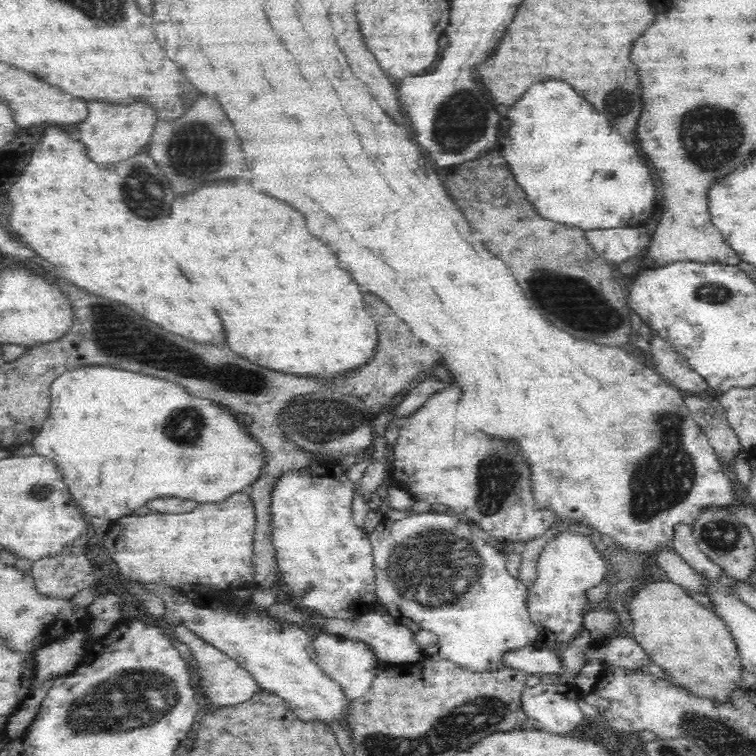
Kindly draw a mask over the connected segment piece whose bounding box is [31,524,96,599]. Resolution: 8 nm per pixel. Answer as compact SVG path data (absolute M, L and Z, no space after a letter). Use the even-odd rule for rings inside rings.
M89 524L86 529L72 544L68 544L59 553L48 555L44 558L35 560L32 564L31 571L35 578L35 585L38 592L50 595L54 598L71 598L74 594L78 594L84 588L90 588L96 580L96 572L94 572L94 565L88 556L87 543L91 537L95 535L96 530Z

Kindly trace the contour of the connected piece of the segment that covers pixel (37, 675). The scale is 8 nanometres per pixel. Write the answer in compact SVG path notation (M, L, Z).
M68 634L50 642L48 646L40 648L34 656L33 678L36 684L44 684L48 680L62 677L74 669L83 660L84 636L82 634Z

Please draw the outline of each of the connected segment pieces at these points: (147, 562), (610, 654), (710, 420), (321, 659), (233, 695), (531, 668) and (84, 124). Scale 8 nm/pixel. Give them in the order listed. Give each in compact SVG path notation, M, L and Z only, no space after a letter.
M247 491L240 492L222 502L202 503L190 514L151 513L116 519L102 536L101 549L110 554L117 570L130 583L166 583L185 591L235 591L252 586L255 517L252 498Z
M614 636L612 640L606 642L606 646L602 648L591 648L588 646L586 652L586 662L592 659L600 659L604 667L628 667L628 669L636 669L643 664L648 664L649 658L644 649L629 636Z
M697 396L684 397L690 414L708 437L720 464L732 462L740 454L742 445L729 425L724 409L718 403L706 402Z
M326 633L313 634L312 641L315 648L315 661L328 678L331 678L342 687L342 692L347 700L360 698L367 693L374 674L381 667L381 664L365 642L344 639Z
M177 626L177 628L178 630L174 629L173 631L178 642L188 646L188 650L198 666L198 688L200 688L200 694L208 700L209 704L214 704L217 707L237 705L250 700L251 696L258 691L257 682L251 677L251 674L233 658L204 642L185 626Z
M526 645L505 655L506 666L523 670L528 675L549 674L553 677L561 672L561 657L549 650L548 645Z
M88 102L87 110L86 118L78 126L78 138L84 142L88 158L98 164L116 164L145 150L157 123L153 108L145 102L134 102L133 105Z

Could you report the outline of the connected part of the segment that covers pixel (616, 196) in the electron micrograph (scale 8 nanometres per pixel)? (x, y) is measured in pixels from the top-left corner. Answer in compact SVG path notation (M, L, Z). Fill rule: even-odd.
M560 80L536 82L508 110L506 118L508 128L504 132L500 154L542 218L583 231L636 227L634 222L640 224L640 216L654 206L656 187L634 146L616 134L610 122L598 114L570 84Z

